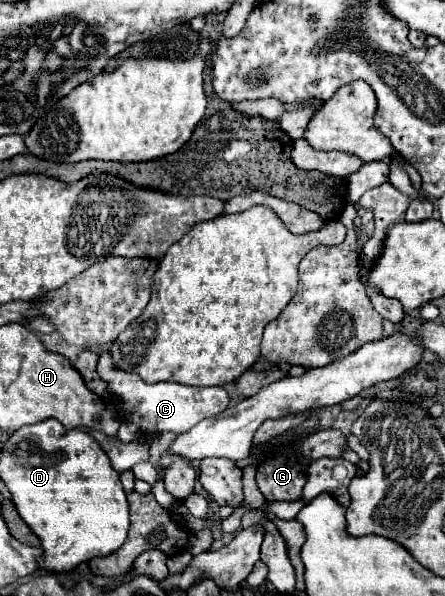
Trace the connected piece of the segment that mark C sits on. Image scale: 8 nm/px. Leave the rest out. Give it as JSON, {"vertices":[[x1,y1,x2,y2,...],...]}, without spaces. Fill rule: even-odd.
{"vertices":[[103,352,99,356,97,374,101,380,107,382,107,390,119,398,123,420,125,420,125,416,133,418,143,436,157,436,165,430,175,432,175,434,185,434,195,424,199,424,203,418,215,416,215,414,223,412,223,408,229,406,229,394,225,392,225,388,219,388,219,386,195,388,195,386,185,386,179,382,147,384,141,380,141,376,115,368,113,356,109,352]]}

